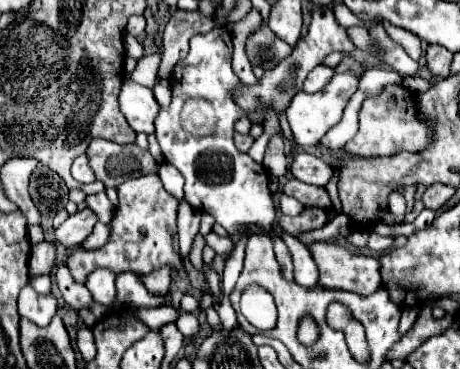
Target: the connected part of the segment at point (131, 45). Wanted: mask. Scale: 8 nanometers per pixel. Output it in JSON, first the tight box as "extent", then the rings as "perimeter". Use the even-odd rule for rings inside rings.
{"extent":[123,33,143,59],"perimeter":[[[126,33],[123,40],[125,44],[125,53],[127,56],[138,59],[143,57],[143,47],[137,38],[129,33]]]}

